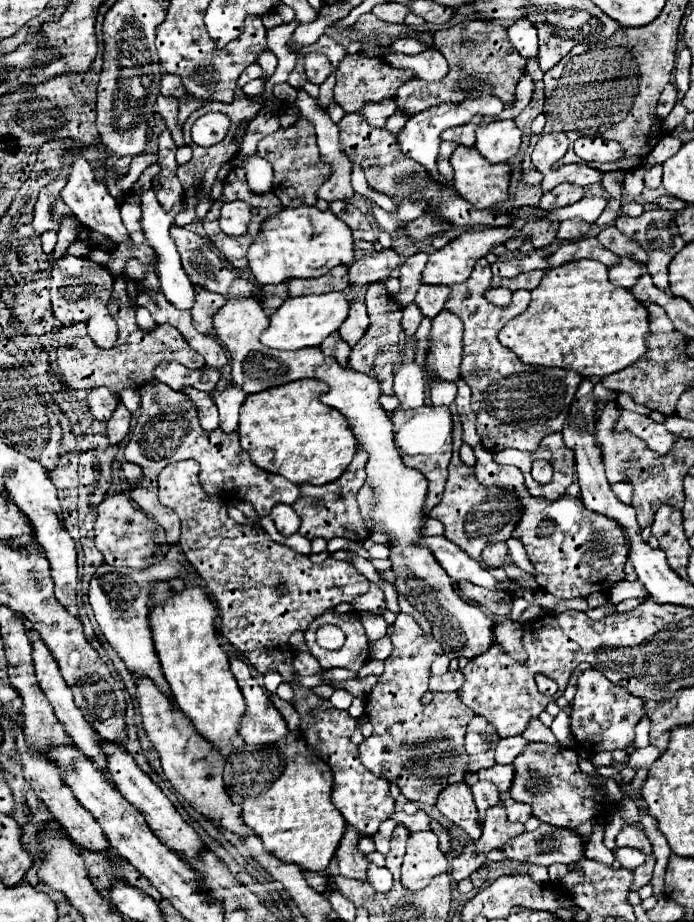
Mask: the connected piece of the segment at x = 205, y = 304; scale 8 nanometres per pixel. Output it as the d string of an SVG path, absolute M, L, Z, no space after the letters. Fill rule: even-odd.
M195 284L195 304L191 308L191 316L193 316L193 326L207 334L211 330L211 318L213 318L213 312L217 312L217 308L221 304L225 304L225 296L221 294L215 294L215 292L209 292L207 288Z

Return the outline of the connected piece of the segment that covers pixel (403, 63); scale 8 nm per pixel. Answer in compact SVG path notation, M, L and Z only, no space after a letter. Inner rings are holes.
M427 48L417 56L405 54L387 54L389 64L399 70L411 70L419 80L441 80L447 74L447 60L435 48Z

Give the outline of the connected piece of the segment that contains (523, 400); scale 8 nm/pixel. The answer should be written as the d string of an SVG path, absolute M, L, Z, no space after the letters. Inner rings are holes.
M481 258L475 264L469 280L451 286L453 292L445 304L445 308L457 314L465 326L461 378L473 390L471 400L477 412L477 434L481 438L481 446L489 452L503 448L535 452L545 436L563 430L567 408L571 406L581 376L563 368L529 368L527 364L521 364L513 350L501 346L497 340L499 330L511 318L519 316L519 312L525 312L531 298L527 290L517 290L509 306L495 306L487 302L483 292L491 286L491 276L489 262Z

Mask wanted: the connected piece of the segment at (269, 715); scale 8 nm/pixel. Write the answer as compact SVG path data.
M229 654L231 672L245 696L247 712L241 722L241 738L245 744L277 744L287 736L287 722L279 710L269 702L265 690L259 686L257 678L251 676L249 664L237 656Z

